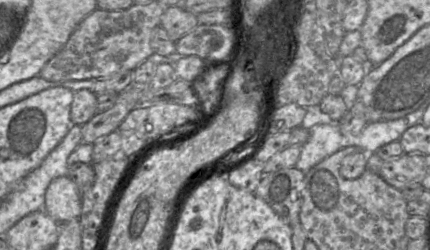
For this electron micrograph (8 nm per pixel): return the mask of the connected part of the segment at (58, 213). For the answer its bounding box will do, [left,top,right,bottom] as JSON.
[45,176,81,223]

